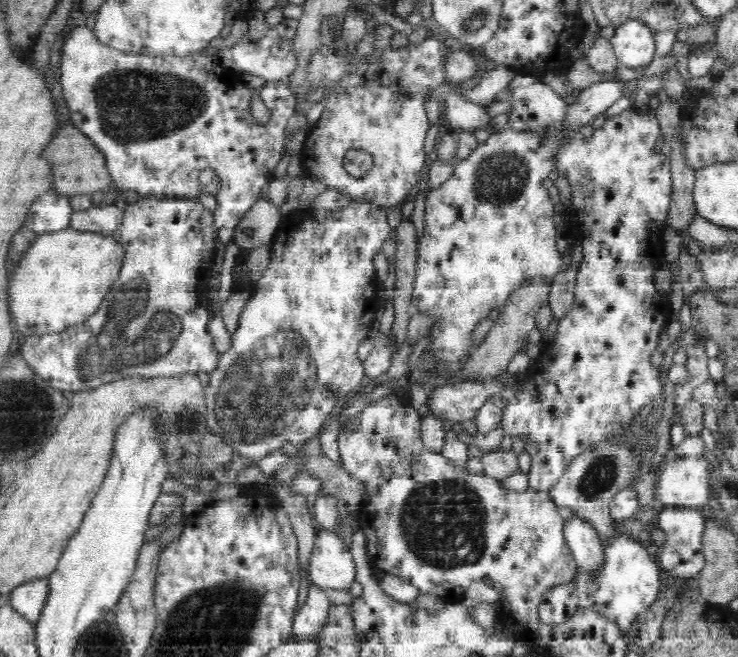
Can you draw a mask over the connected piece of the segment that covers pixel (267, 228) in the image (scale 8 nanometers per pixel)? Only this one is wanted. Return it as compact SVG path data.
M263 197L242 216L233 240L240 252L250 251L262 244L270 245L282 220L280 209Z

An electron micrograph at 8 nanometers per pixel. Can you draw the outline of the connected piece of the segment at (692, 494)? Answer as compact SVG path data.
M704 455L697 457L678 457L672 463L663 463L658 472L655 486L655 498L666 507L698 508L703 511L712 504L712 488L710 479L716 468Z

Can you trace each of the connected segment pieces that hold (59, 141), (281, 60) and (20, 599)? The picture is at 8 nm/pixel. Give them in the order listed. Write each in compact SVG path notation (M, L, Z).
M70 121L62 124L58 136L50 142L50 148L42 154L44 160L48 160L53 173L53 191L64 197L72 197L76 194L93 195L110 192L112 187L111 176L105 161L104 152L98 149L89 136L80 132Z
M271 30L258 42L238 42L218 50L218 58L226 68L249 72L264 80L286 81L297 67L292 38L282 38Z
M47 577L29 580L10 594L9 605L13 606L32 624L40 618L49 595Z

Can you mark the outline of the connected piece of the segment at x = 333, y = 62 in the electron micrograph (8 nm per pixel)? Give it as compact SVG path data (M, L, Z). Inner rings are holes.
M434 36L426 38L426 42L422 42L418 48L414 48L414 46L406 46L406 48L402 48L402 50L392 50L392 48L388 48L388 50L380 56L380 60L378 60L376 64L364 64L364 60L362 60L358 66L348 66L346 54L334 52L334 50L332 50L332 45L328 45L326 48L322 46L316 54L312 54L312 56L309 57L305 69L306 80L310 83L310 88L311 86L314 86L314 88L318 88L318 86L330 86L330 92L328 92L330 96L326 94L328 104L326 104L326 110L324 110L324 116L322 116L320 120L317 120L316 128L310 128L308 140L304 141L302 150L298 154L302 173L324 183L328 189L334 189L339 193L348 194L354 201L365 201L387 209L397 208L411 198L412 194L418 188L416 182L421 182L423 180L422 166L424 166L424 162L426 162L426 151L424 151L425 136L432 128L428 123L426 112L424 112L424 102L428 100L426 90L434 90L434 88L438 88L438 86L444 82L444 64L446 64L446 60L448 60L448 46L446 46L444 42L438 42ZM348 150L364 150L364 152L368 152L368 154L372 155L373 167L364 177L353 178L352 175L347 173L344 169L344 156L346 156Z

